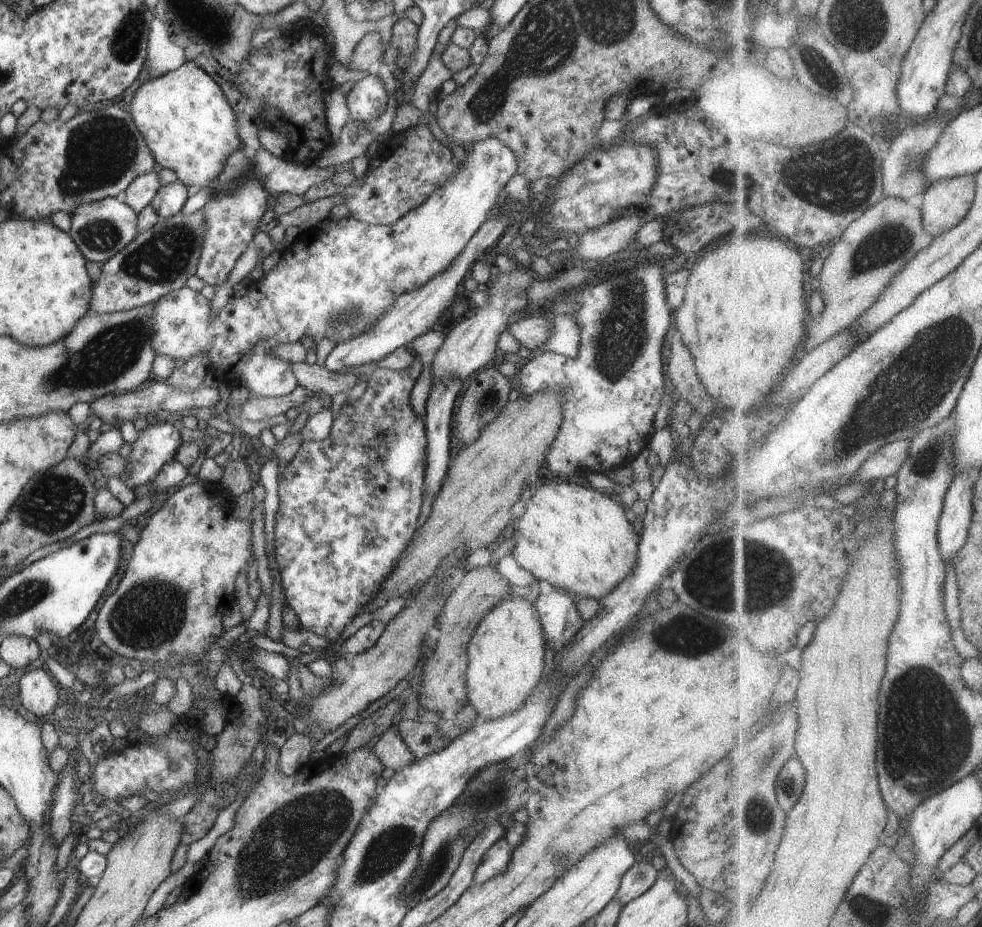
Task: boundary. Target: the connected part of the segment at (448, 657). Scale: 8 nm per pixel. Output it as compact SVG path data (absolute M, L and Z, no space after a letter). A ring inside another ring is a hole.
M482 565L465 572L462 582L452 589L437 616L437 646L424 666L423 685L419 701L424 708L439 712L453 710L455 713L468 704L466 692L466 673L469 663L468 643L472 640L480 621L501 600L510 594L510 582L500 575L496 565Z

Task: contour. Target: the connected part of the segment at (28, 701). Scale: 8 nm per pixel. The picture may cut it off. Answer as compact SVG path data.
M41 668L30 670L21 675L18 680L19 700L26 710L37 716L38 720L53 717L60 701L56 679Z

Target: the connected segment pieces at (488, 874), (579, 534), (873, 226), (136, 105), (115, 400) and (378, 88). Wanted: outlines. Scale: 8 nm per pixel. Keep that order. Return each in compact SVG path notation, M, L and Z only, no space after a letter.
M504 837L500 838L498 842L495 842L484 853L480 864L474 871L474 885L481 885L489 878L494 878L501 872L504 872L511 861L513 850L510 843Z
M579 478L556 479L546 482L537 479L527 487L525 494L516 502L514 518L518 518L514 536L516 546L512 556L519 566L531 572L538 580L546 580L557 589L565 590L577 600L591 598L597 602L612 592L636 566L639 536L632 522L628 521L622 503L614 497L606 496L590 488Z
M885 197L852 224L843 238L834 243L833 251L824 262L820 280L827 305L824 316L812 319L809 324L806 352L856 326L863 314L883 297L905 266L932 246L936 239L926 228L923 208L917 208L903 198Z
M185 62L176 70L150 79L138 88L126 108L158 167L174 170L177 180L186 186L206 187L213 183L231 154L241 148L238 115L216 81L196 64Z
M155 380L155 382L144 389L134 389L133 391L126 391L124 394L108 393L101 396L99 399L89 402L92 414L97 416L107 424L108 427L114 427L119 429L122 422L134 422L138 416L147 417L149 414L155 414L154 412L186 412L190 408L198 408L204 406L204 408L211 408L220 400L220 394L218 394L218 387L202 387L192 392L184 392L178 389L171 389L170 386L165 384L165 381Z
M377 75L358 80L354 88L347 92L350 116L361 123L380 117L387 107L388 100L389 94Z

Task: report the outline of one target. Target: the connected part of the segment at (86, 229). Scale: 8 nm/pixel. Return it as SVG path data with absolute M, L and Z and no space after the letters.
M106 197L91 203L82 203L71 212L71 227L68 230L72 240L88 261L106 262L120 252L138 233L136 231L137 213L121 198Z

